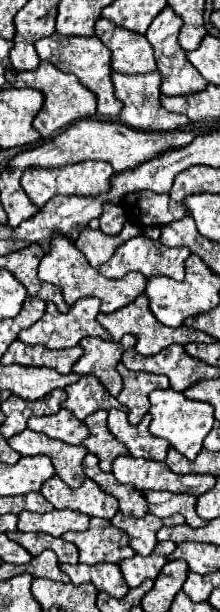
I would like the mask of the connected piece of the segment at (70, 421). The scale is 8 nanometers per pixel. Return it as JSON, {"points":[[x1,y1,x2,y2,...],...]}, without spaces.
{"points":[[60,409,56,415,48,417,30,417,28,429,46,433,52,439,60,439,70,445,80,445,88,437,88,427,76,419,68,409]]}

